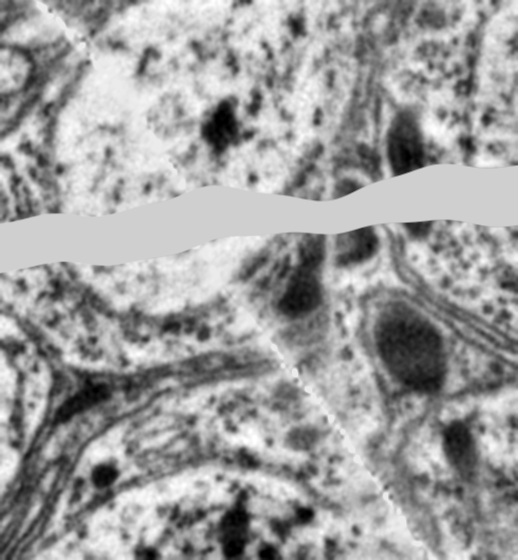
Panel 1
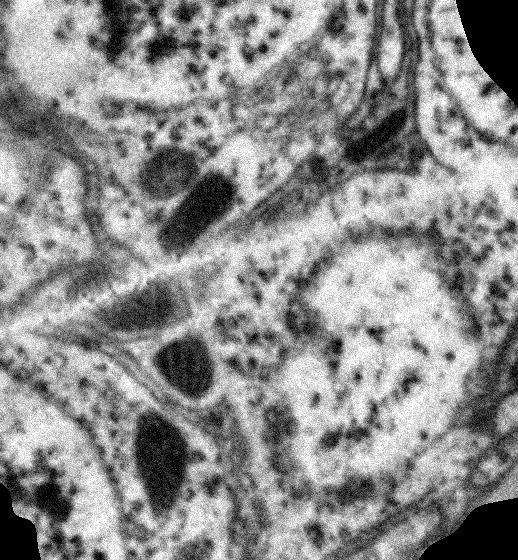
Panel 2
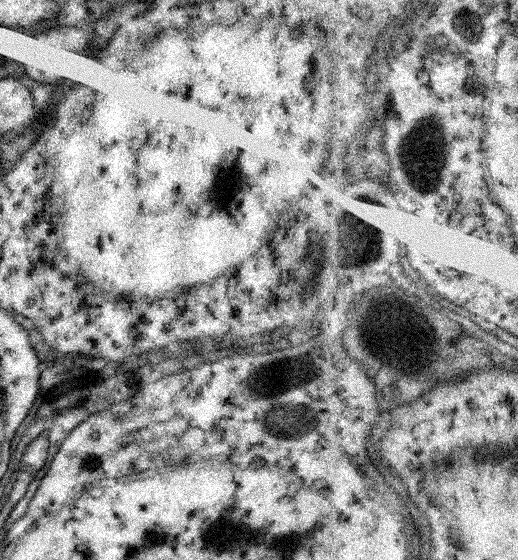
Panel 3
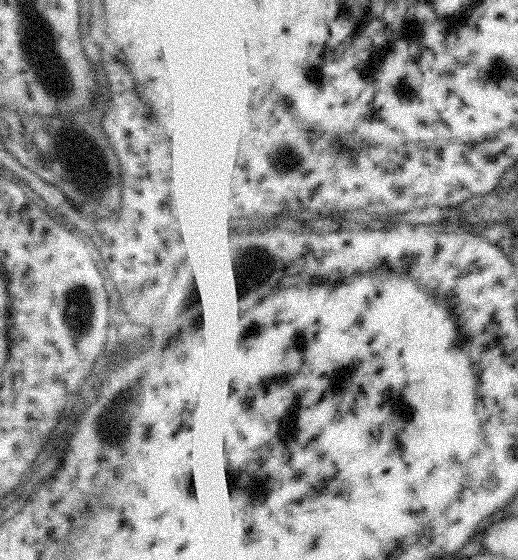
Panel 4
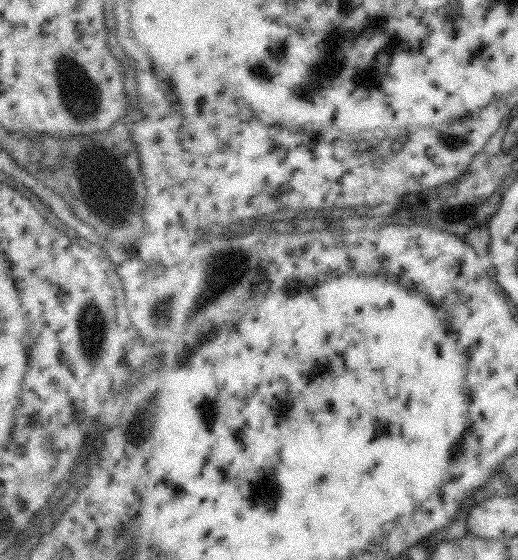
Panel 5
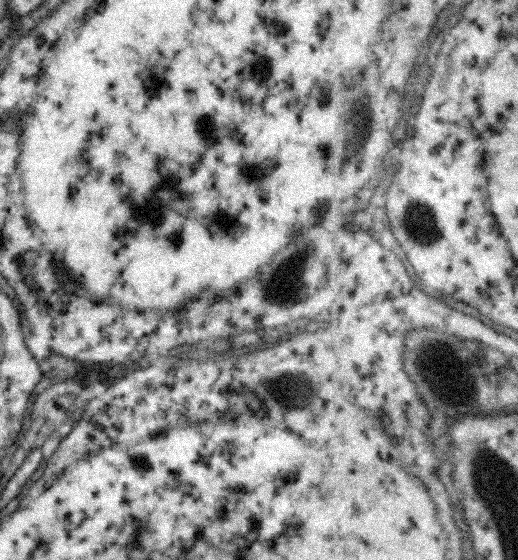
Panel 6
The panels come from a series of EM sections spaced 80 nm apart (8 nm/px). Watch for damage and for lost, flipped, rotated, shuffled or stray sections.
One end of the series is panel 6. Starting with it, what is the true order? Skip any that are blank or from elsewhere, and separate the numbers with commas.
6, 4, 5, 1, 3, 2

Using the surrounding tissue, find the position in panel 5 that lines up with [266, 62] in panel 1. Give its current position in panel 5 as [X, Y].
[213, 455]

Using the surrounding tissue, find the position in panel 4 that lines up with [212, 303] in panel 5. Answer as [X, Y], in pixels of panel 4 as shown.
[196, 301]

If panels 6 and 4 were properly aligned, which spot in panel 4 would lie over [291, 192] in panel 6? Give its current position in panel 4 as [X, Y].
[198, 360]

